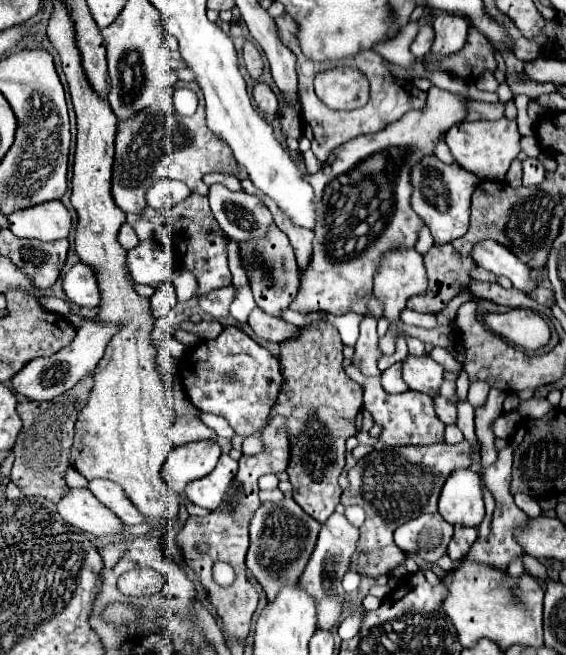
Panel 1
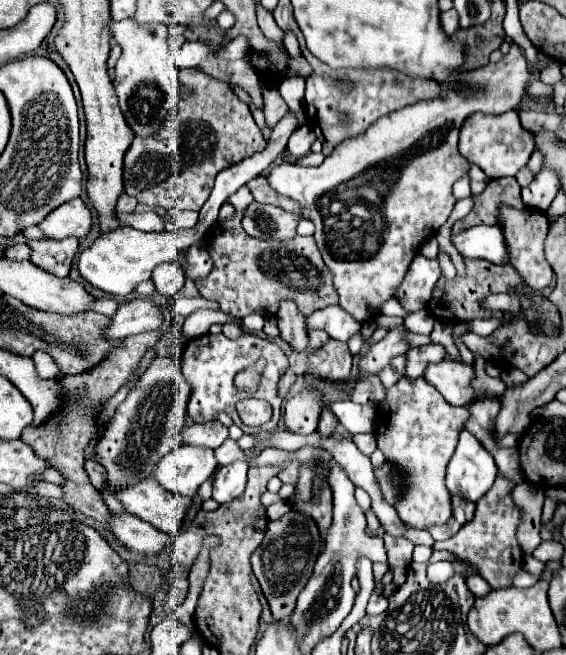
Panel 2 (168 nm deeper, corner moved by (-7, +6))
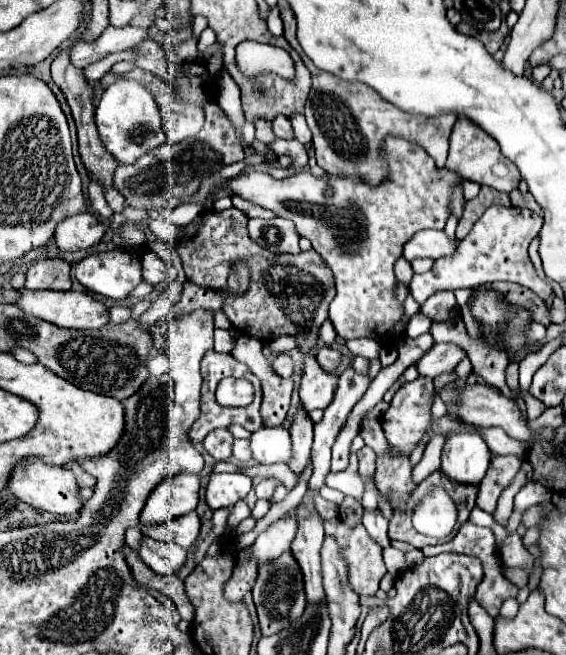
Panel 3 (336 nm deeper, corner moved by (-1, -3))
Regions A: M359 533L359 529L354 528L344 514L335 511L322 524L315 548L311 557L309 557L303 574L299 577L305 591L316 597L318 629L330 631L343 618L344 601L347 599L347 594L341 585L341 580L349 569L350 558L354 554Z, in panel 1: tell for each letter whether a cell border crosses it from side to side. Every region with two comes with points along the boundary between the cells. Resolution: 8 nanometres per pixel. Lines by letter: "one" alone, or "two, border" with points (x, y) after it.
A: one

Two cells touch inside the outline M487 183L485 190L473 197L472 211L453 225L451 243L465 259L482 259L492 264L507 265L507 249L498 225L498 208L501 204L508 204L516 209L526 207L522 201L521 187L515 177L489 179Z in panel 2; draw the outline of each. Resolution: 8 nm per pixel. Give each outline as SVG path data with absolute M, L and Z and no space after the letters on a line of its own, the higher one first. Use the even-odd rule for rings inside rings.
M515 177L489 179L487 183L485 190L473 197L472 211L453 225L453 234L476 225L497 225L501 204L508 204L516 209L526 208L521 197L521 187Z
M476 225L453 234L451 243L465 259L507 265L507 249L499 225Z

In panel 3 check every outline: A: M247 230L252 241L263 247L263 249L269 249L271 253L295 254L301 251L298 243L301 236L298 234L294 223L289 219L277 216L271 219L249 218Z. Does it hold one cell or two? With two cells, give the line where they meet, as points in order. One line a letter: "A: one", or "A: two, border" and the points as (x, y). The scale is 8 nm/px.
A: one

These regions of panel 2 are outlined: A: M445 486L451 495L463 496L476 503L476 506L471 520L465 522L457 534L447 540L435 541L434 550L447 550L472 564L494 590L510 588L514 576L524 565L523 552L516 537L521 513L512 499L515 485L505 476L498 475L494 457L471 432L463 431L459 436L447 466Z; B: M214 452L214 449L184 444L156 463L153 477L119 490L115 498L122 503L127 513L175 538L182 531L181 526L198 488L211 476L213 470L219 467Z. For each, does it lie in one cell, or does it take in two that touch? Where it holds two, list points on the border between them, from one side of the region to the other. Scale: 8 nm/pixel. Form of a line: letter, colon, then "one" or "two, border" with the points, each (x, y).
A: two, border (497, 474), (493, 484), (476, 503)
B: two, border (154, 477), (155, 481), (165, 490), (173, 494), (192, 498)

